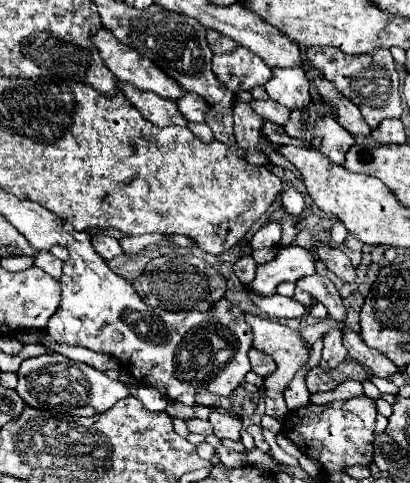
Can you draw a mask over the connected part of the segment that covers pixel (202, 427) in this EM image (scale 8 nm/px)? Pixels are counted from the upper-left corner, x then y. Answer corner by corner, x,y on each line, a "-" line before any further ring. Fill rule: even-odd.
195,418
195,420
189,420
187,426
189,426
189,430
195,432
195,434
203,434
203,436
211,436
211,434
213,434
213,426
209,424
209,420
199,420
199,418

